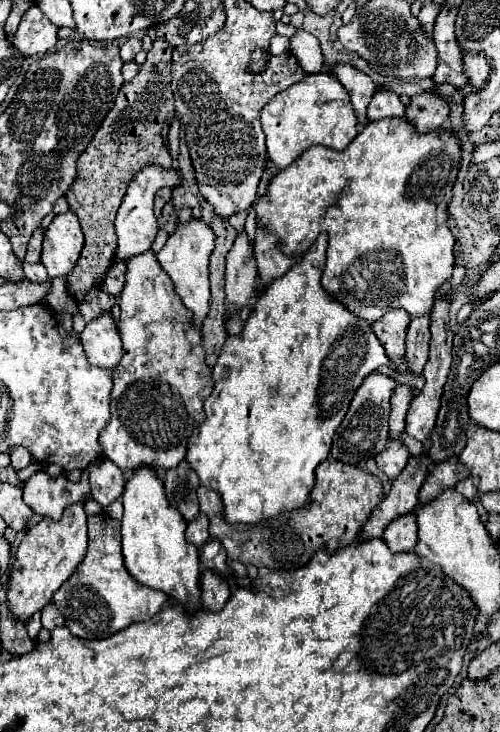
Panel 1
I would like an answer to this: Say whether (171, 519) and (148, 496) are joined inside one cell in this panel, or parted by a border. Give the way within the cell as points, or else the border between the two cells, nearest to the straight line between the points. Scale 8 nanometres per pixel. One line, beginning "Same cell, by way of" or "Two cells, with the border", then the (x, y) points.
Same cell, by way of (159, 508)

